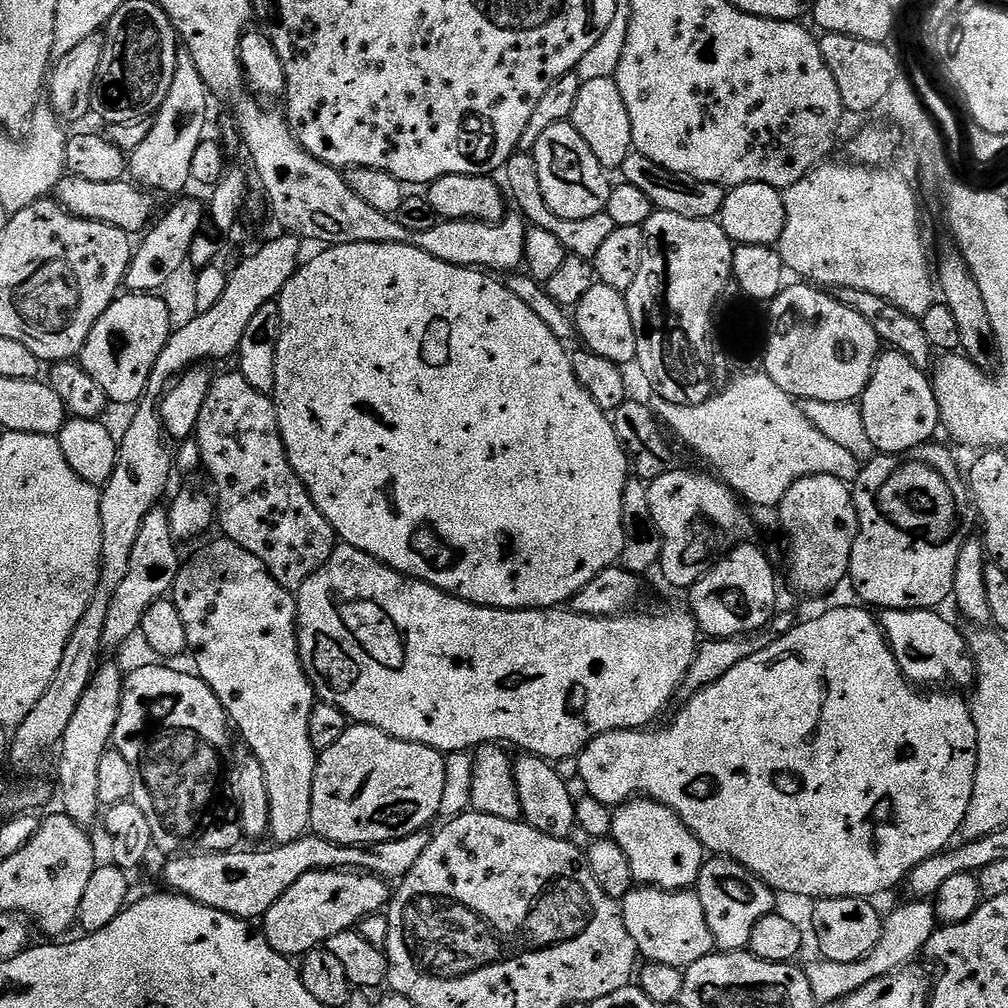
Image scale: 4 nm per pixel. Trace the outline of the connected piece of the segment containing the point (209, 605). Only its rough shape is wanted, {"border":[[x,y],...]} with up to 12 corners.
{"border":[[219,538],[170,598],[262,762],[271,839],[309,831],[318,697],[296,598]]}

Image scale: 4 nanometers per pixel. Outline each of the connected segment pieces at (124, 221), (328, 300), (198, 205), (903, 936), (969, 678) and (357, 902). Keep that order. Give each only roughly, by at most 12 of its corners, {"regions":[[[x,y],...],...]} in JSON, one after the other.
{"regions":[[[65,174],[54,199],[71,216],[140,234],[157,197],[128,178]],[[338,244],[278,297],[343,543],[478,608],[624,549],[628,451],[475,268]],[[180,200],[135,245],[123,287],[156,294],[188,264],[206,204]],[[929,901],[883,919],[882,937],[852,963],[807,965],[826,1006],[905,967],[938,927]],[[939,611],[879,613],[909,682],[971,689],[968,641]],[[355,870],[302,874],[262,918],[289,958],[355,929],[389,885]]]}

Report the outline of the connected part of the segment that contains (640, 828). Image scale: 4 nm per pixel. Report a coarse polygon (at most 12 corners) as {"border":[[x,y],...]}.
{"border":[[665,804],[615,809],[637,885],[691,889],[706,849]]}

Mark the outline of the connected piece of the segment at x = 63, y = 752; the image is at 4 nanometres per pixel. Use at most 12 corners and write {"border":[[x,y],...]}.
{"border":[[101,663],[58,745],[63,815],[102,812],[110,750],[125,673]]}

